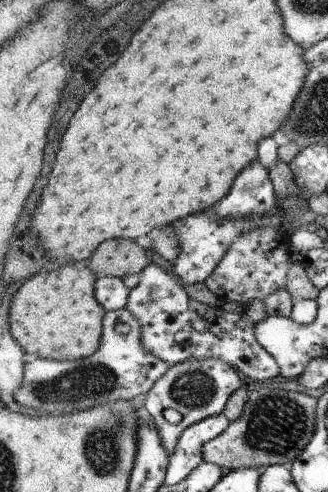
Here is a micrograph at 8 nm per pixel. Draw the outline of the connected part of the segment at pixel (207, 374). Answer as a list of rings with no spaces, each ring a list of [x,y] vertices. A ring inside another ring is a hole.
[[[221,359],[187,361],[171,367],[171,370],[155,385],[153,391],[147,394],[147,412],[154,418],[161,436],[170,452],[170,458],[175,454],[182,434],[198,422],[213,415],[221,414],[227,402],[237,388],[241,388],[241,378],[233,370],[233,366]],[[175,408],[183,418],[178,424],[171,424],[165,416],[165,410]]]

